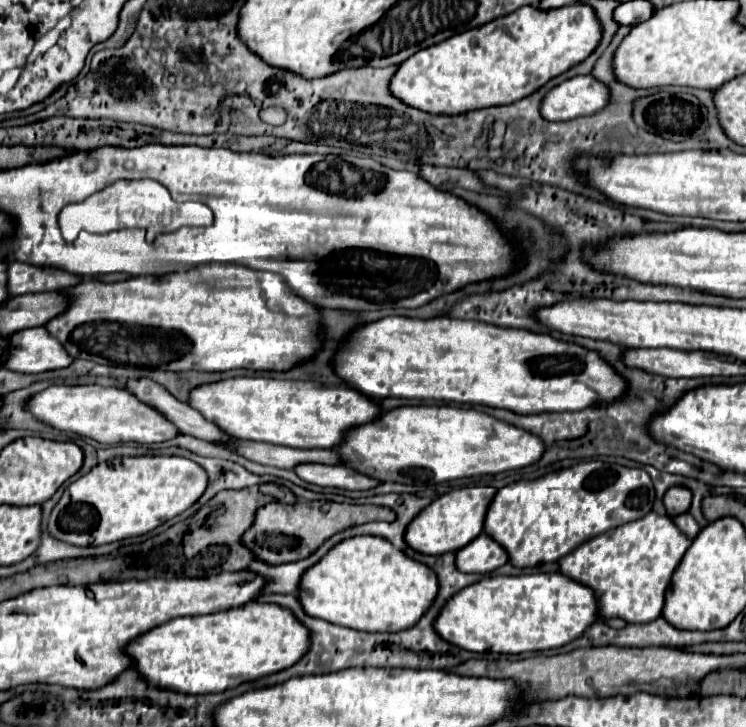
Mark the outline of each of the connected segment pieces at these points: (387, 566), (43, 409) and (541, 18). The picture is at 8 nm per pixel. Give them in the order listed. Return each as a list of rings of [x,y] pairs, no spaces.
[[[354,536],[336,544],[300,582],[298,600],[304,610],[326,622],[364,632],[400,632],[412,628],[434,604],[438,576],[422,562],[408,558],[402,550],[376,536]]]
[[[50,386],[38,394],[34,394],[26,402],[26,410],[40,422],[64,430],[76,432],[80,436],[94,438],[102,444],[122,444],[122,442],[164,442],[178,434],[178,428],[168,422],[160,412],[140,402],[132,394],[120,388],[104,388],[104,386]]]
[[[574,4],[556,10],[522,6],[508,16],[492,20],[490,24],[456,34],[432,48],[416,52],[398,66],[398,72],[390,82],[390,90],[408,106],[432,114],[462,114],[488,106],[512,104],[540,90],[548,80],[564,74],[568,68],[584,62],[598,48],[600,32],[600,20],[596,20],[596,12],[592,12],[590,4]]]

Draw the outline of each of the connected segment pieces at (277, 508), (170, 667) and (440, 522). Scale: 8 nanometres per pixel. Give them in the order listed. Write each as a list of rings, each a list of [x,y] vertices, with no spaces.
[[[272,502],[262,506],[256,512],[254,526],[244,534],[242,542],[258,556],[258,560],[264,560],[268,564],[284,564],[284,562],[296,562],[302,558],[308,558],[312,552],[316,552],[328,538],[334,534],[360,526],[366,522],[392,522],[396,520],[396,512],[386,506],[374,506],[374,504],[338,504],[338,502],[310,502],[310,504],[280,504]]]
[[[250,602],[248,606],[238,606],[230,610],[222,610],[216,614],[206,616],[188,616],[188,618],[176,618],[168,624],[160,624],[152,628],[152,632],[146,632],[144,636],[136,638],[128,648],[128,656],[134,660],[134,668],[158,688],[168,688],[174,692],[184,694],[212,694],[222,692],[226,688],[236,688],[242,682],[258,680],[264,676],[270,676],[274,672],[286,670],[304,652],[308,652],[308,628],[292,616],[286,608],[280,608],[278,604],[262,604],[262,602]]]
[[[470,486],[470,488],[452,490],[436,498],[408,526],[406,542],[422,554],[438,556],[446,552],[458,552],[460,548],[464,548],[464,544],[472,542],[484,530],[484,518],[486,518],[488,506],[492,504],[496,492],[498,490],[492,486]]]

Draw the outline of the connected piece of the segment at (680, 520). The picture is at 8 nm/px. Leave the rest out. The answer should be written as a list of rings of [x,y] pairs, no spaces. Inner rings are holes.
[[[684,512],[684,514],[676,516],[676,518],[674,518],[674,522],[676,522],[676,526],[678,526],[686,536],[690,536],[690,538],[696,538],[696,534],[700,532],[698,522],[696,522],[696,520],[694,520],[694,516],[692,516],[692,514],[688,514],[688,512]]]

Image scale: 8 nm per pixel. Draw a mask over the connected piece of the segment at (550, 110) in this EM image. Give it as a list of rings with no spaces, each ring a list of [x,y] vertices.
[[[574,76],[552,88],[542,100],[542,116],[546,120],[572,120],[592,116],[612,100],[608,86],[594,76]]]

